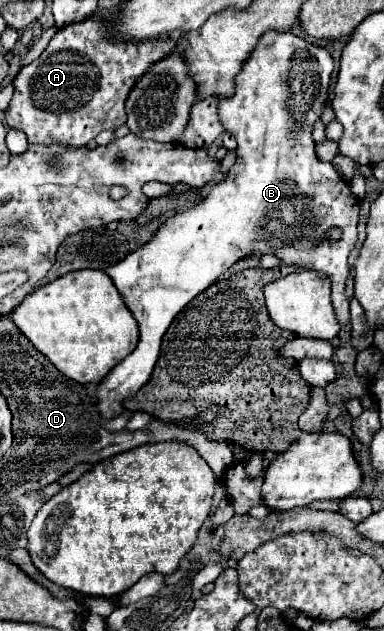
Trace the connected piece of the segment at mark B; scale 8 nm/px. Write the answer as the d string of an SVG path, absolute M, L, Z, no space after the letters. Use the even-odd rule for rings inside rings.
M269 30L261 36L255 50L245 60L245 66L235 76L235 94L229 98L219 98L217 110L221 114L221 124L227 134L237 140L237 160L225 172L223 180L213 184L209 194L193 208L167 218L151 236L149 242L141 244L135 252L123 258L119 264L107 268L107 274L115 282L121 298L131 310L139 324L139 344L137 348L113 368L99 384L99 412L107 418L119 416L123 412L121 402L137 392L151 376L153 366L159 358L161 338L169 328L171 320L201 292L219 280L235 262L247 256L275 254L283 264L297 264L299 270L315 270L331 278L333 308L339 326L349 324L349 300L345 296L345 282L349 278L347 258L357 242L357 216L359 200L351 192L349 184L341 178L333 164L321 162L315 152L315 142L311 138L313 126L321 118L329 100L329 82L333 74L331 54L315 46L309 50L309 42L291 34ZM339 230L339 240L327 240L327 232Z

